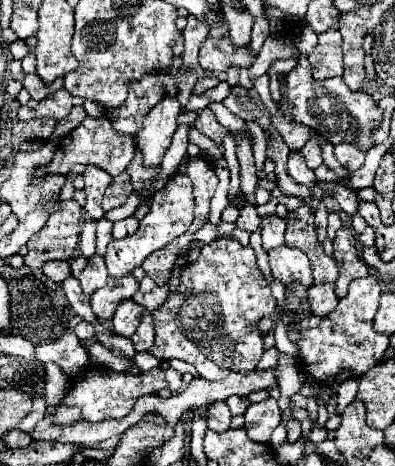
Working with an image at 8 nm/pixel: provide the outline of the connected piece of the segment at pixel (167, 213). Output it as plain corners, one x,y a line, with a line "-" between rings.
177,176
175,180
167,182
165,188
157,190
153,194
153,202
151,208
147,212
147,216
141,220
139,230
133,236
127,236
123,240
113,240
107,246
107,254
105,254
105,266
109,276
113,278
121,278
125,274
131,274
135,268
139,268
143,264
143,260
153,254
155,250
161,250
163,246
167,246
171,240
175,240
177,236
181,236
193,222
193,194
191,194
191,180
185,176

